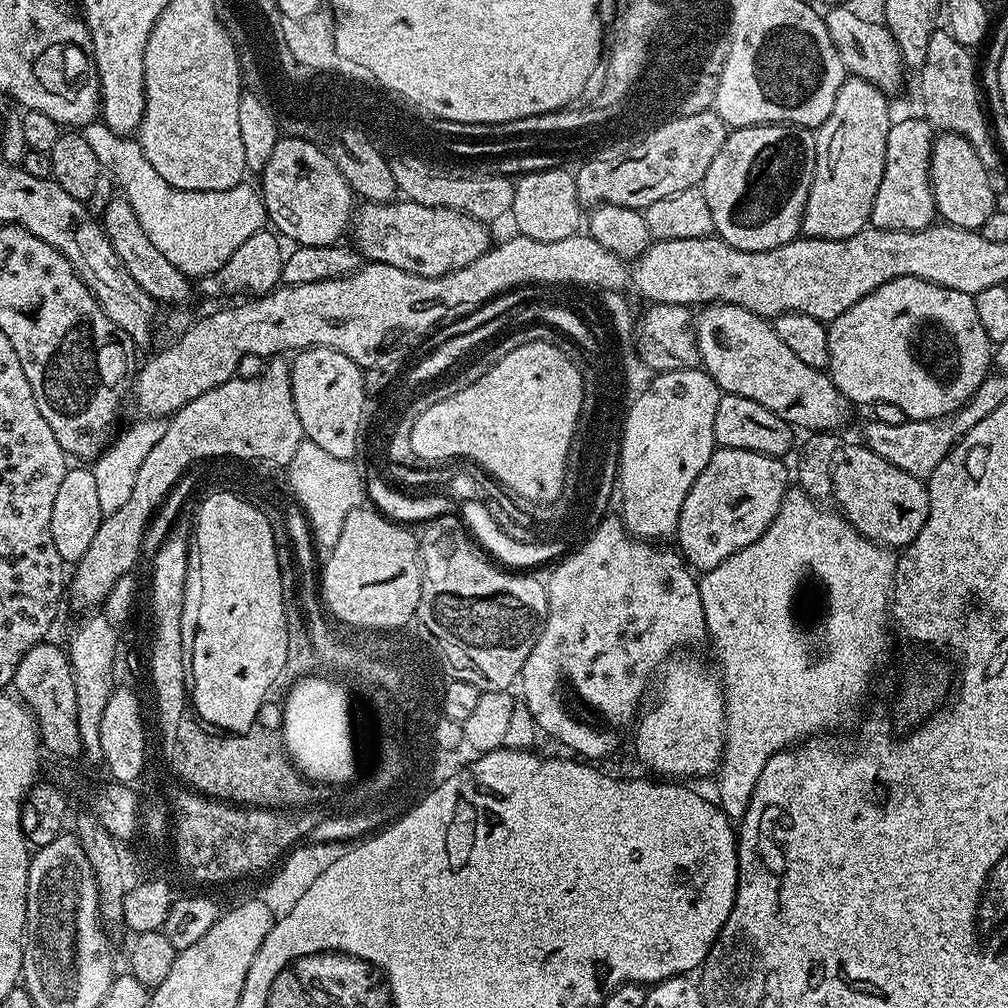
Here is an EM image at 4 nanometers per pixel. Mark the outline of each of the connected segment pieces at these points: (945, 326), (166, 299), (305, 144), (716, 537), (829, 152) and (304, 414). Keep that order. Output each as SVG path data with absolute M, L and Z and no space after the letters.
M913 276L894 278L890 282L878 286L878 290L866 294L866 298L854 302L854 306L850 306L850 310L838 314L838 318L831 320L827 325L827 330L828 349L830 350L827 371L830 373L837 390L853 405L871 406L890 402L901 408L910 420L937 420L943 416L951 416L976 393L980 383L990 375L990 369L994 364L994 345L986 338L986 330L982 330L982 322L978 322L975 299L967 292L950 290L946 286L938 286L934 282L926 282L922 278L914 278Z
M117 198L110 201L104 208L102 223L104 232L110 238L110 246L114 246L114 254L122 258L122 266L128 271L130 278L134 278L134 282L138 282L138 286L146 290L146 294L150 294L153 300L164 306L184 306L189 303L192 290L194 294L193 281L182 270L178 270L174 262L168 261L160 251L154 250L154 242L146 238L146 230L142 230L127 200Z
M288 134L276 143L262 173L262 197L271 227L285 241L293 240L291 243L296 246L330 246L341 239L343 232L345 235L349 231L354 193L335 159L311 142Z
M717 447L713 451L706 470L698 474L694 486L690 486L690 494L686 494L686 502L682 502L678 526L674 533L674 540L677 540L675 543L678 545L680 555L693 569L701 573L709 572L714 566L726 562L730 554L738 554L738 550L762 538L770 522L774 522L784 501L784 494L790 488L790 483L788 484L790 468L787 468L784 463L783 459L758 454L754 450Z
M849 75L838 90L830 118L826 118L826 122L814 132L816 165L804 207L802 232L805 237L814 240L845 240L869 227L874 198L878 194L878 186L882 186L882 170L886 166L886 138L894 123L893 117L888 117L888 100L884 92L854 75Z
M305 348L297 351L290 360L292 374L292 393L294 394L294 410L298 410L298 422L302 422L302 430L307 439L313 440L322 450L334 454L334 458L352 460L356 447L361 447L358 422L364 410L364 375L360 365L354 363L346 354L338 354L338 350L329 348Z

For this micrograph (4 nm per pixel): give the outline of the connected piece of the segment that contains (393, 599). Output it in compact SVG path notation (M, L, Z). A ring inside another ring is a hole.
M368 506L346 514L338 546L325 559L329 560L324 564L324 577L318 580L327 611L332 611L344 626L394 630L390 628L413 623L420 601L420 554L417 537L404 528L403 523L389 520Z

